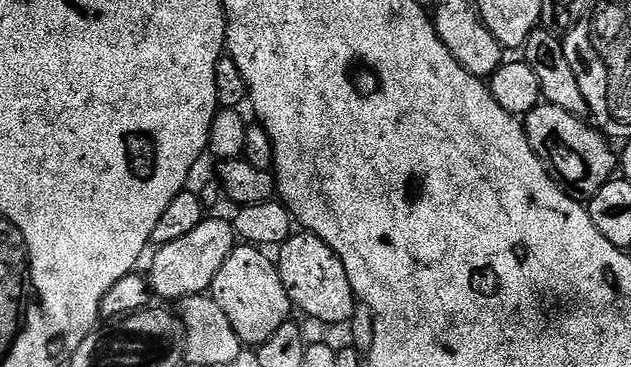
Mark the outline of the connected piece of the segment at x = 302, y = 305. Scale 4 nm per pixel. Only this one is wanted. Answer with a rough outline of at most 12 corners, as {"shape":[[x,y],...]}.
{"shape":[[291,233],[276,265],[291,303],[349,323],[356,295],[315,234]]}

